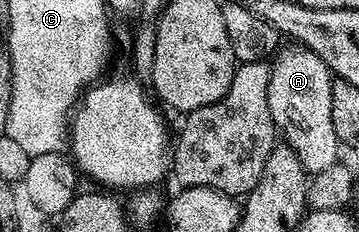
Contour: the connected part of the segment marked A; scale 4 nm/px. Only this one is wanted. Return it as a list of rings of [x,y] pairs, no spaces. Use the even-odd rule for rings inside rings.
[[[287,46],[274,57],[271,64],[269,94],[269,114],[278,135],[285,139],[286,147],[297,154],[303,169],[308,174],[329,170],[340,159],[341,145],[337,130],[333,130],[333,74],[313,54],[313,50],[302,46]]]

